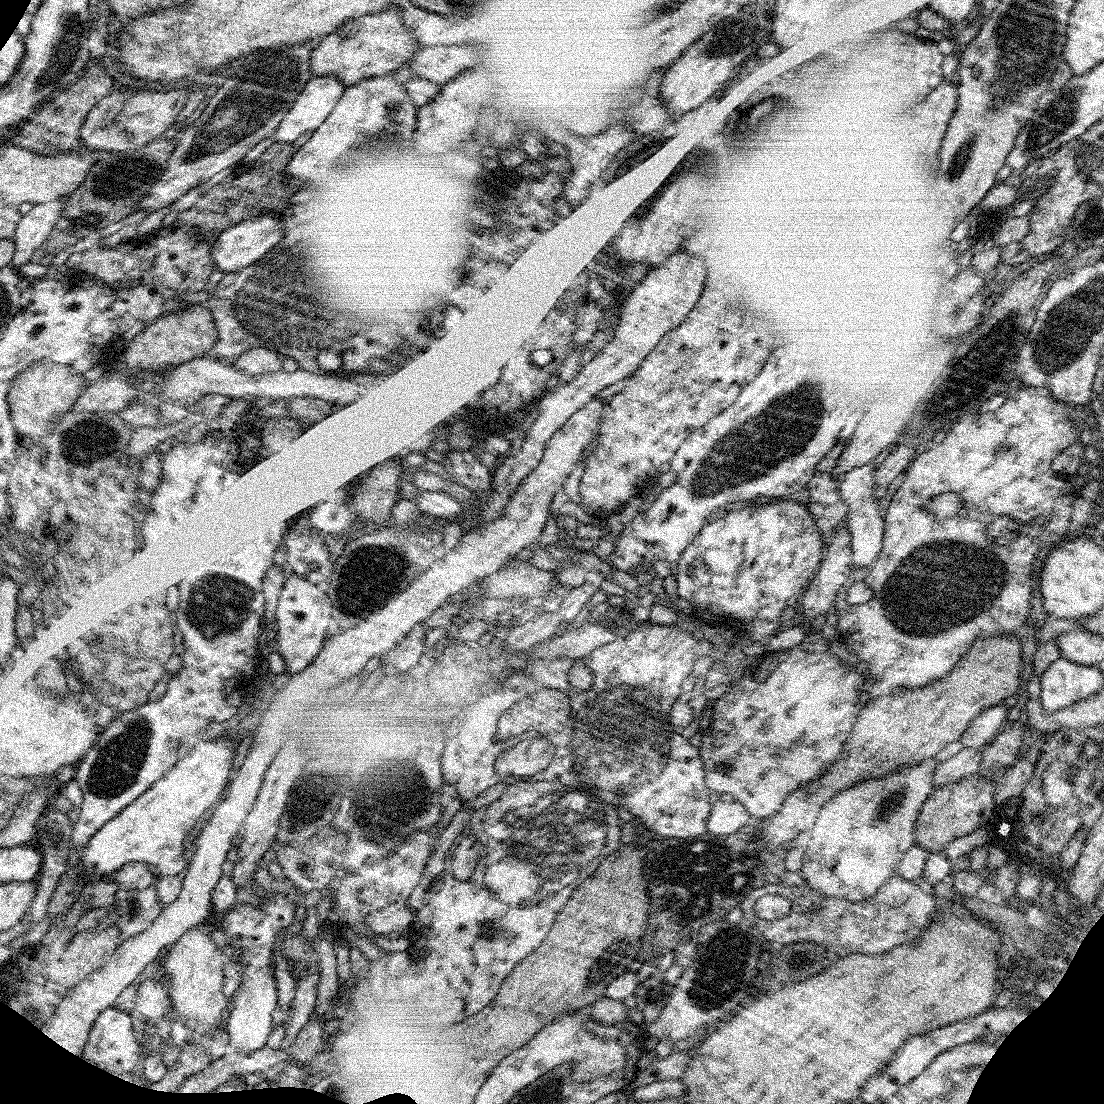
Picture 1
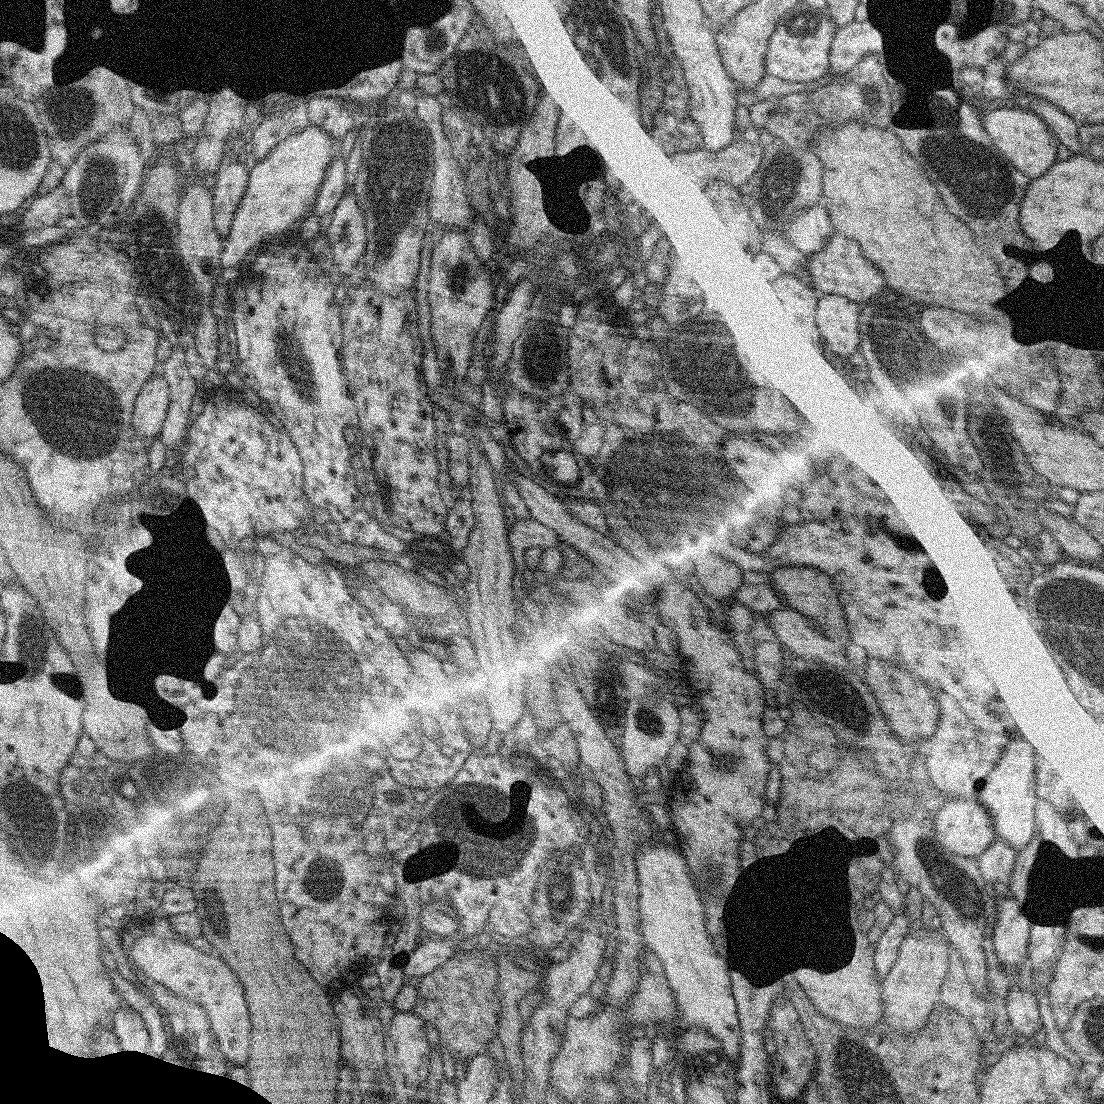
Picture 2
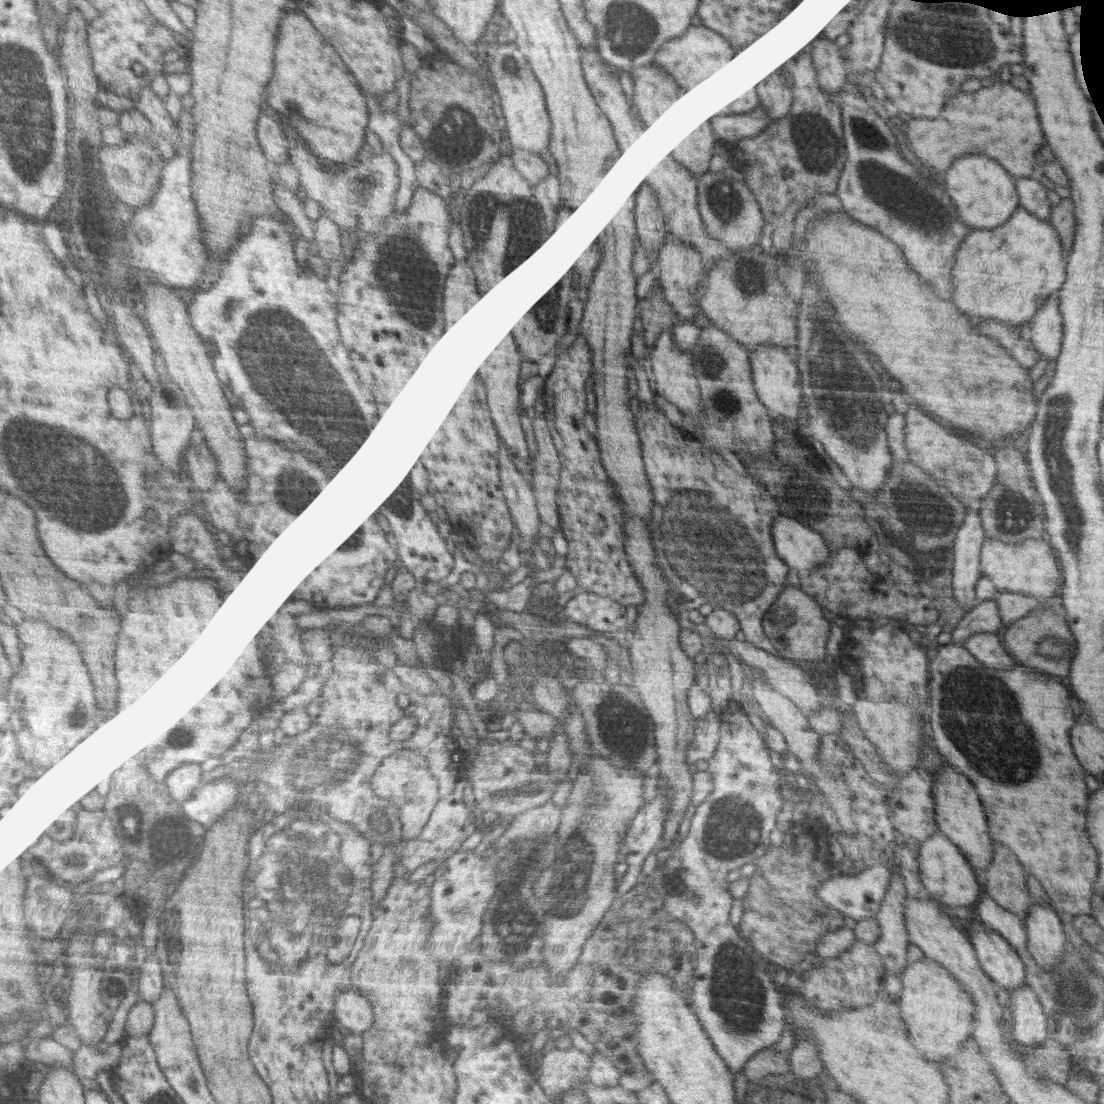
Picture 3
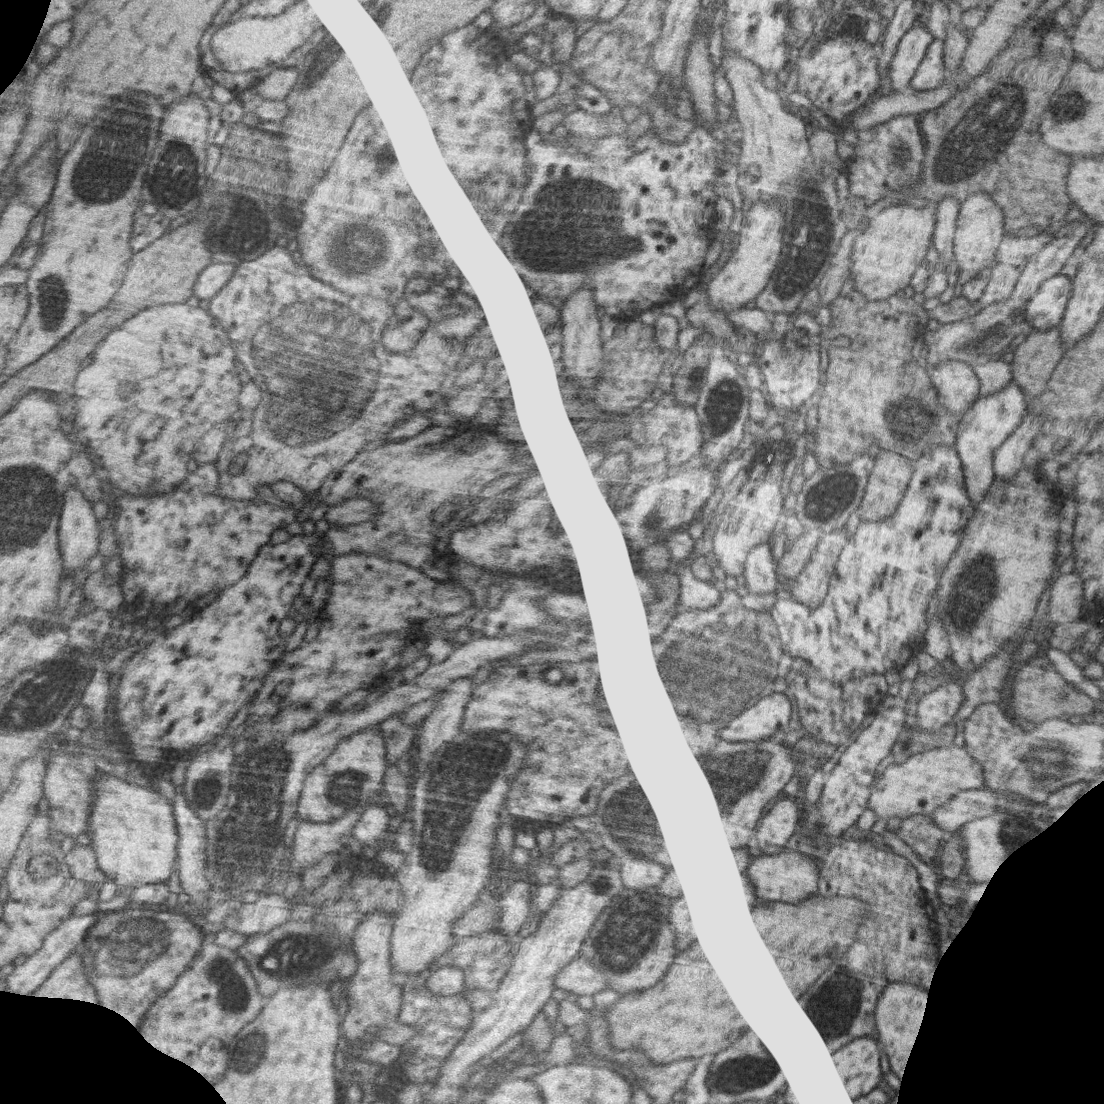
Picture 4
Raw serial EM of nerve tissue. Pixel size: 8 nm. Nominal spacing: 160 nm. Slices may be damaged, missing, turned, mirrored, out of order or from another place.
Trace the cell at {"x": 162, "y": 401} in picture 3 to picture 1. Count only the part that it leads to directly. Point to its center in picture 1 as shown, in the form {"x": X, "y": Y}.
{"x": 863, "y": 520}

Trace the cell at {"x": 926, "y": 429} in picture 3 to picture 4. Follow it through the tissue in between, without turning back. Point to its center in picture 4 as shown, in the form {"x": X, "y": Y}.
{"x": 925, "y": 837}

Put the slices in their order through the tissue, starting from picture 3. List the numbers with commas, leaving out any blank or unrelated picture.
3, 1, 2, 4

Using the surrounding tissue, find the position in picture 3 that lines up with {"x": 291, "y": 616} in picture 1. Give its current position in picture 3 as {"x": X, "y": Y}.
{"x": 668, "y": 802}

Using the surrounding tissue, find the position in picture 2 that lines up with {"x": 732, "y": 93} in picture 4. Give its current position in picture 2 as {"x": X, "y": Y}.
{"x": 591, "y": 1013}

